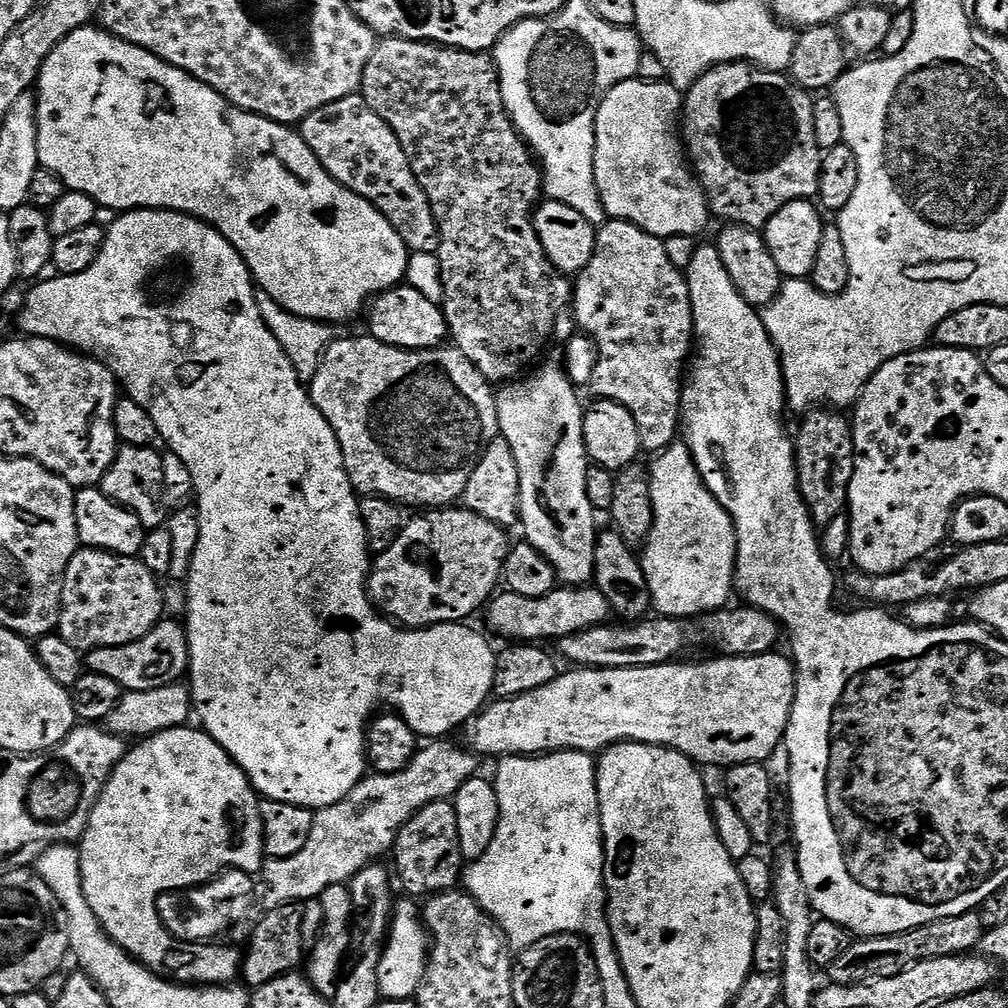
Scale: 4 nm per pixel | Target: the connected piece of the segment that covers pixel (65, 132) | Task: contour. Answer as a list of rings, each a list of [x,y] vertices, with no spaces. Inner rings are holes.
[[[85,26],[71,32],[58,47],[46,58],[38,77],[38,99],[36,101],[36,121],[38,122],[38,154],[40,167],[49,168],[58,178],[62,178],[65,189],[81,192],[96,201],[101,209],[113,208],[113,213],[123,214],[142,208],[159,208],[173,212],[183,212],[185,216],[195,216],[211,228],[218,229],[238,250],[252,272],[253,281],[259,291],[270,294],[278,306],[290,310],[311,320],[352,320],[365,311],[373,298],[397,287],[408,275],[408,257],[410,255],[402,238],[390,226],[387,218],[366,198],[354,194],[342,186],[318,162],[314,150],[306,146],[295,127],[267,120],[265,116],[256,116],[252,112],[243,112],[234,108],[224,96],[220,96],[210,86],[195,80],[189,72],[170,66],[162,58],[150,54],[150,50],[134,46],[122,38],[105,32],[100,26]]]

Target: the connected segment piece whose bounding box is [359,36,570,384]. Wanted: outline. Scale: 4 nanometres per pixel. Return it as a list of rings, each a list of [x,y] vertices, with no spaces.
[[[390,36],[381,39],[374,54],[370,54],[370,62],[366,62],[366,70],[362,74],[359,95],[364,97],[370,110],[374,110],[374,114],[378,114],[378,118],[382,118],[390,126],[390,130],[394,130],[410,162],[410,170],[414,170],[414,178],[418,178],[418,186],[422,186],[432,207],[440,231],[440,249],[434,255],[440,260],[444,291],[442,307],[451,343],[482,373],[487,382],[504,384],[517,379],[526,370],[524,368],[539,356],[547,344],[550,344],[554,318],[558,318],[558,314],[565,311],[570,304],[570,280],[565,273],[553,266],[550,258],[546,258],[546,250],[536,233],[534,213],[542,200],[542,168],[508,115],[500,93],[500,73],[496,70],[495,59],[483,52],[467,52],[461,48],[445,48],[442,44],[430,44],[427,40]]]

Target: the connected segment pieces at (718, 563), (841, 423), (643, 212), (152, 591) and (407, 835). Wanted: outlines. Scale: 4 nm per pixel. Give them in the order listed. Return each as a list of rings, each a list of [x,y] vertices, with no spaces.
[[[677,442],[650,464],[654,526],[642,549],[652,608],[661,616],[699,618],[723,609],[736,579],[736,527],[704,484],[687,443]]]
[[[828,406],[813,407],[801,420],[804,421],[800,424],[800,433],[795,433],[794,436],[794,447],[796,449],[796,473],[798,474],[798,482],[800,483],[800,493],[804,499],[804,505],[808,508],[808,513],[812,515],[813,524],[823,526],[832,521],[834,517],[841,515],[841,513],[845,511],[848,503],[848,487],[850,486],[850,478],[854,474],[854,462],[856,461],[854,455],[854,442],[852,441],[852,426],[849,417],[845,415],[843,411],[833,410]]]
[[[633,78],[622,81],[605,94],[596,115],[594,178],[605,213],[613,220],[629,220],[651,236],[686,234],[699,237],[710,221],[704,188],[690,167],[682,139],[682,94],[667,82]]]
[[[77,548],[74,558],[70,558],[70,566],[66,566],[66,578],[62,582],[59,636],[66,638],[66,642],[70,642],[70,646],[82,654],[93,652],[95,648],[122,646],[141,640],[165,615],[160,584],[157,576],[146,570],[146,566],[137,557],[119,556],[97,548]]]
[[[451,799],[430,802],[422,810],[418,810],[402,826],[396,839],[394,857],[396,856],[395,875],[404,883],[409,897],[427,898],[438,892],[455,889],[461,883],[466,871],[466,861],[462,854],[462,846],[458,842],[458,814],[455,803]]]

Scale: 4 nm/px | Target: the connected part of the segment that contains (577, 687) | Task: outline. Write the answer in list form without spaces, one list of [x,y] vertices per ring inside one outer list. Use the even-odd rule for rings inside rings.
[[[773,650],[771,652],[763,652],[760,656],[725,656],[721,655],[720,660],[708,660],[705,664],[680,664],[681,662],[669,662],[666,664],[659,664],[658,666],[646,666],[645,668],[582,668],[579,666],[573,667],[572,672],[561,671],[555,678],[554,682],[546,682],[546,686],[538,686],[538,690],[530,690],[526,694],[518,694],[517,696],[509,696],[507,698],[496,698],[491,701],[467,725],[466,731],[468,731],[468,738],[474,744],[472,745],[479,753],[485,752],[488,756],[496,756],[495,758],[503,758],[505,756],[538,756],[541,754],[547,754],[550,752],[586,752],[589,754],[599,754],[608,748],[611,744],[622,744],[625,742],[631,742],[634,744],[657,744],[660,748],[674,748],[677,752],[688,756],[690,759],[695,760],[697,765],[705,766],[704,764],[724,764],[723,766],[731,766],[734,764],[745,764],[746,762],[764,762],[767,761],[767,756],[777,747],[781,747],[784,739],[784,733],[788,730],[788,719],[792,713],[792,703],[796,697],[796,665],[787,655],[779,656],[779,651]]]

